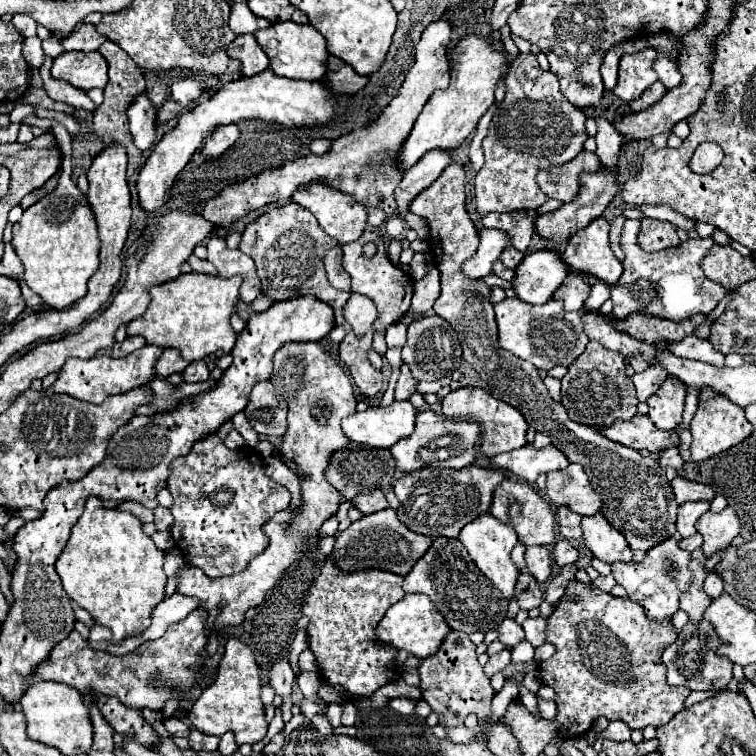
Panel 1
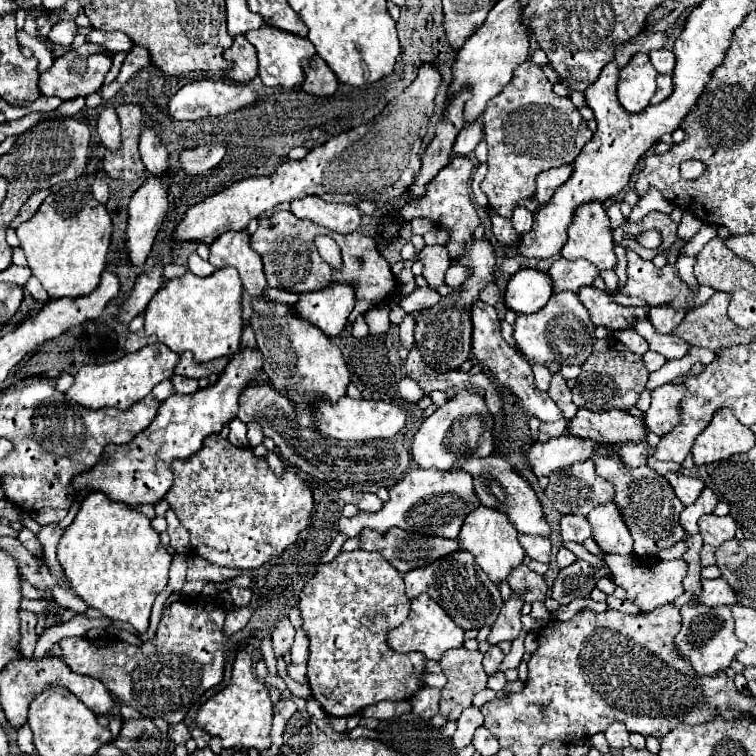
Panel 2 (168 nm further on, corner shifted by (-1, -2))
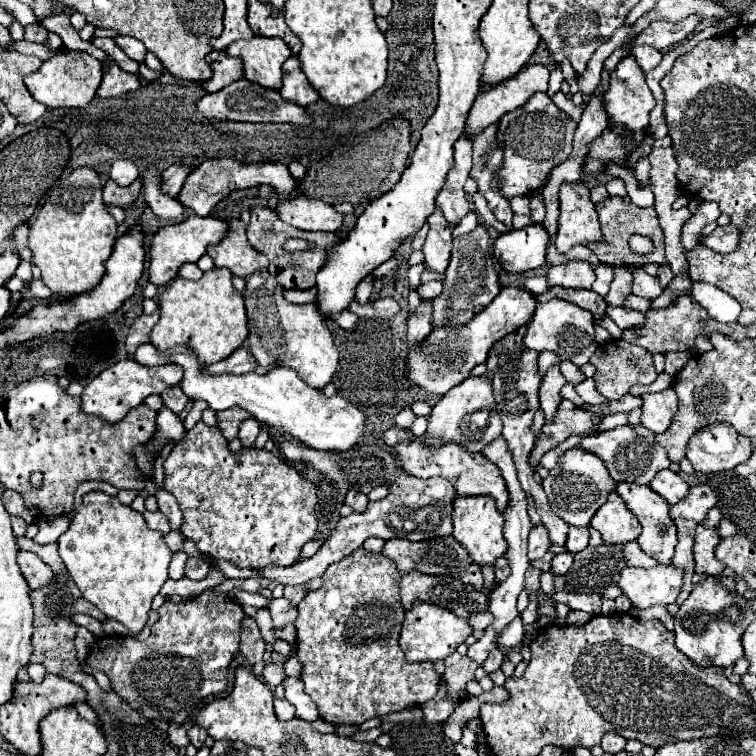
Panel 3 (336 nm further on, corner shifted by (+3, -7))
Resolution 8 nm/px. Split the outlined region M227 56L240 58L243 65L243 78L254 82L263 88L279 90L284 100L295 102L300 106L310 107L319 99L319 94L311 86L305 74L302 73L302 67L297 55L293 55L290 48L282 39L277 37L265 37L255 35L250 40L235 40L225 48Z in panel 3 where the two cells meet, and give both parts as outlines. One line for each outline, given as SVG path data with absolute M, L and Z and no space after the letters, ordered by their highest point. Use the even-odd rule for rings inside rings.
M258 35L250 40L235 40L225 48L225 52L227 56L242 60L245 80L279 91L282 86L284 62L289 56L293 56L282 39Z
M297 55L289 56L288 60L284 62L282 70L282 86L279 92L284 100L305 107L310 107L317 102L319 94L302 73Z

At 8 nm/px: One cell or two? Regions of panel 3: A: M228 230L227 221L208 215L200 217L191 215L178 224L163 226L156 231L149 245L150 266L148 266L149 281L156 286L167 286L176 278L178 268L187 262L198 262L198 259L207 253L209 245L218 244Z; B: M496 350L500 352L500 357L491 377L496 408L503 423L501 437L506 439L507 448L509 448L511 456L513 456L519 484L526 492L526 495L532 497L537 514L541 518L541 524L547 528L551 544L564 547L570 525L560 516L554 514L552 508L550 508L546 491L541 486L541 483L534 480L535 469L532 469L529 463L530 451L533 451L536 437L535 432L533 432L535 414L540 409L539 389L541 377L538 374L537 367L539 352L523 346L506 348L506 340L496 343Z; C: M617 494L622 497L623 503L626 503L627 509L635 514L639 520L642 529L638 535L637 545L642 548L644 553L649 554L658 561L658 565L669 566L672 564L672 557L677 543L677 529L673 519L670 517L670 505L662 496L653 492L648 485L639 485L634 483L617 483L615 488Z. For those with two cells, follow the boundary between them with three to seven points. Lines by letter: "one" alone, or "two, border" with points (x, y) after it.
A: one
B: one
C: one

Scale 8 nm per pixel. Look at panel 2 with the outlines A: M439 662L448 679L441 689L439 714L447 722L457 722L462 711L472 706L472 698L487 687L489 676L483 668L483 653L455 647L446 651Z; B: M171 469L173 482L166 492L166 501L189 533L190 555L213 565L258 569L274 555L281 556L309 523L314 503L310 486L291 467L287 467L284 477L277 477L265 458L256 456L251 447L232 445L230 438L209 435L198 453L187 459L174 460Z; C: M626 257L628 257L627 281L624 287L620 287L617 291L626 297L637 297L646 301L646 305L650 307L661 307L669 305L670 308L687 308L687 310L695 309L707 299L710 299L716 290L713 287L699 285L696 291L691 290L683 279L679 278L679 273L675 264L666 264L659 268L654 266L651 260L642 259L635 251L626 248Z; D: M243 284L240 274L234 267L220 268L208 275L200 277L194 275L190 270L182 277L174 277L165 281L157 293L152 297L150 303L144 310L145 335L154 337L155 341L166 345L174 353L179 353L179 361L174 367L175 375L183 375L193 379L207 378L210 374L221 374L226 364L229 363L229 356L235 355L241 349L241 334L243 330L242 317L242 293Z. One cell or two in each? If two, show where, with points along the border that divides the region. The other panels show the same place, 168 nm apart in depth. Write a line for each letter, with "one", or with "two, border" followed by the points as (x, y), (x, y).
A: one
B: one
C: one
D: two, border (179, 354), (187, 350), (195, 362), (205, 362), (220, 356), (228, 356)

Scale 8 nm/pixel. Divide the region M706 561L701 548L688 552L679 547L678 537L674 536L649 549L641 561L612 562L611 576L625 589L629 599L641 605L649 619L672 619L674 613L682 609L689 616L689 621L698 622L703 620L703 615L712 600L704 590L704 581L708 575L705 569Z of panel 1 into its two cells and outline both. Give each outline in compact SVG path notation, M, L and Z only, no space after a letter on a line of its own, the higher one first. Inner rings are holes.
M674 536L649 549L641 561L612 562L611 576L617 580L618 585L625 589L629 599L641 605L649 619L664 621L672 619L674 613L680 609L681 595L689 588L691 582L691 570L688 567L690 557L691 552L680 548L678 537Z
M701 548L691 552L688 565L691 570L691 582L680 598L680 609L687 613L691 622L703 620L703 615L712 600L704 590L704 581L708 575L705 569L706 561L707 558Z

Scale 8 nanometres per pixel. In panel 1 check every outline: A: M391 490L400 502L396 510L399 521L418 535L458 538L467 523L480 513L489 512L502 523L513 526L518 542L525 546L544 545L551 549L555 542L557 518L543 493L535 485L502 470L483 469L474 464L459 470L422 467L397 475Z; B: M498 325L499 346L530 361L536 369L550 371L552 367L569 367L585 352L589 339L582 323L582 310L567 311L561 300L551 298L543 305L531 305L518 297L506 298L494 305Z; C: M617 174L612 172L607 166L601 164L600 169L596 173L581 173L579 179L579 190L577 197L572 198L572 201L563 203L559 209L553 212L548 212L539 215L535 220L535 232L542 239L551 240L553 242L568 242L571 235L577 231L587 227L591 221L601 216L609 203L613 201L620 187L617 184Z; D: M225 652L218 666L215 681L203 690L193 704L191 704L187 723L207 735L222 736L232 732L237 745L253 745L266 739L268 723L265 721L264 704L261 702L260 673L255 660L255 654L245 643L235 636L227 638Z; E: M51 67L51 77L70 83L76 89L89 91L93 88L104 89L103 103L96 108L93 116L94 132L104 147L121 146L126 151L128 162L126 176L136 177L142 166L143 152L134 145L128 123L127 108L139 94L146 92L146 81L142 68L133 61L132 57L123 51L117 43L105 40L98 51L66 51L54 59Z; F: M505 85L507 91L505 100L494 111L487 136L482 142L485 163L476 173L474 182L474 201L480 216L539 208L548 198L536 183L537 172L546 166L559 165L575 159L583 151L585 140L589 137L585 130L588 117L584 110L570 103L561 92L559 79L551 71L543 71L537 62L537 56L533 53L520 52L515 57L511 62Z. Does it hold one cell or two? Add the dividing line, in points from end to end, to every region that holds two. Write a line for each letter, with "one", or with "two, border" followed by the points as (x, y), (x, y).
A: two, border (505, 473), (492, 491), (488, 511)
B: one
C: one
D: one
E: two, border (98, 51), (107, 63), (107, 82), (104, 88)
F: one

